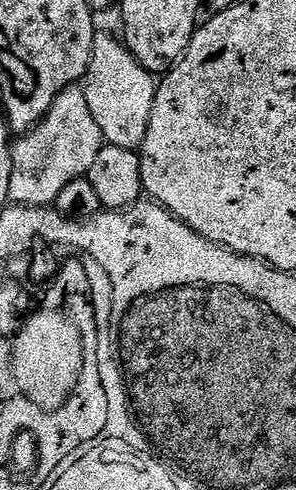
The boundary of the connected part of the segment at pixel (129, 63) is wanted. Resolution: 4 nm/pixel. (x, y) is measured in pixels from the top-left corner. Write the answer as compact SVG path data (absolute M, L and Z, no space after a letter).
M95 33L92 56L84 79L84 89L88 110L92 112L96 124L100 124L103 139L111 146L141 147L144 136L148 132L148 120L152 116L152 104L158 88L155 75L150 74L138 63L125 41L118 39L117 42L110 34Z

